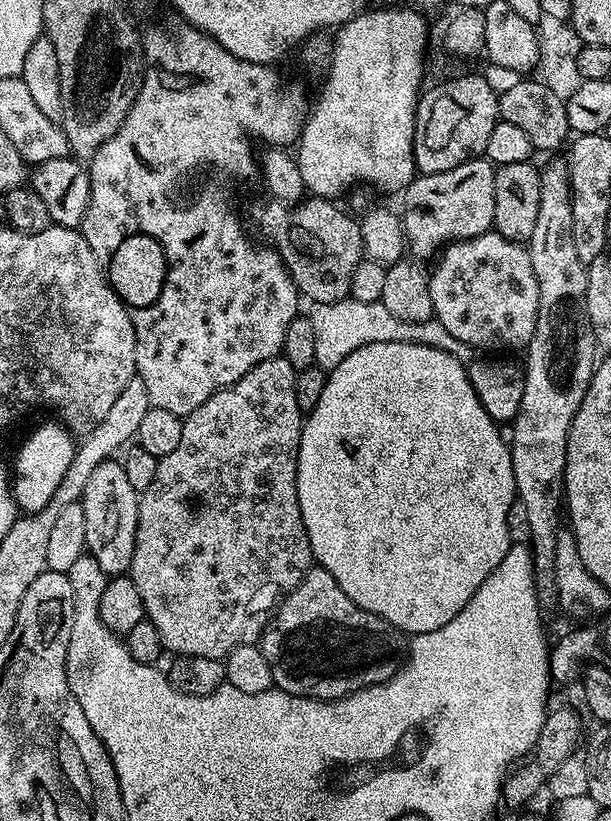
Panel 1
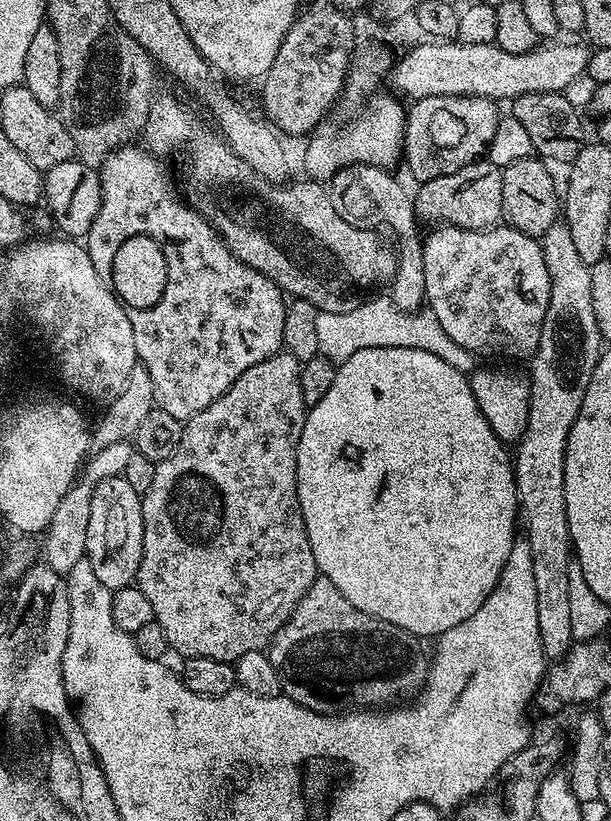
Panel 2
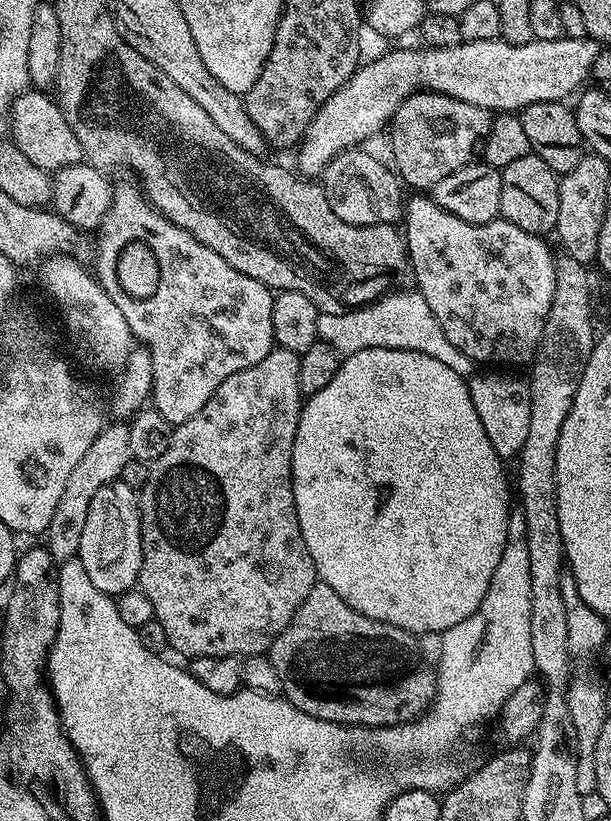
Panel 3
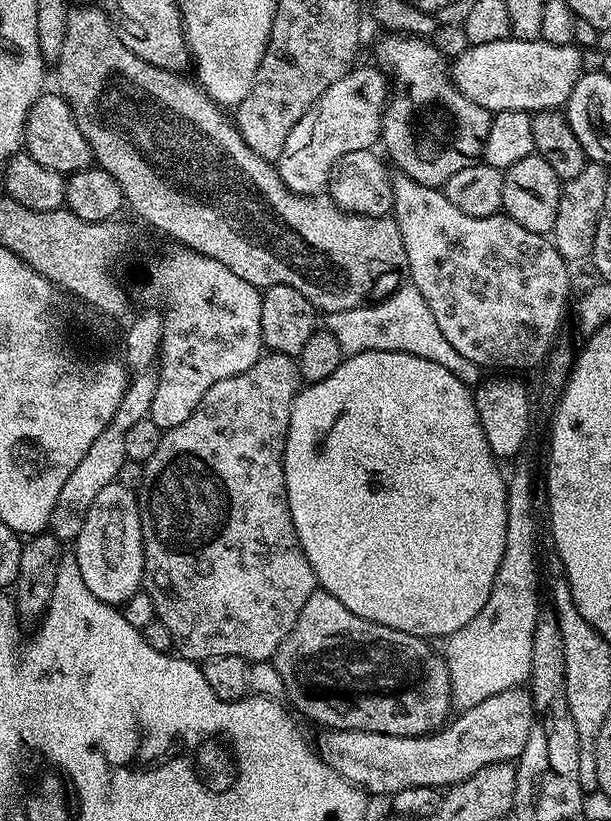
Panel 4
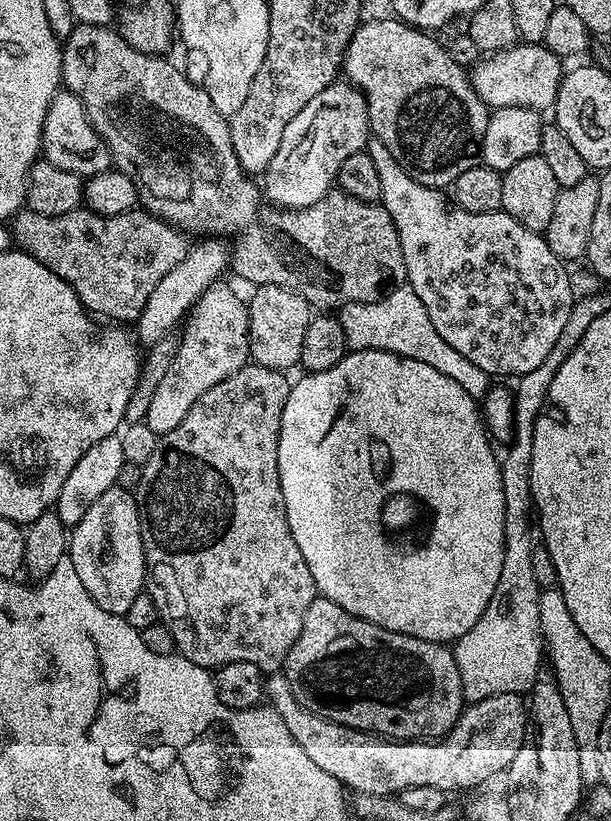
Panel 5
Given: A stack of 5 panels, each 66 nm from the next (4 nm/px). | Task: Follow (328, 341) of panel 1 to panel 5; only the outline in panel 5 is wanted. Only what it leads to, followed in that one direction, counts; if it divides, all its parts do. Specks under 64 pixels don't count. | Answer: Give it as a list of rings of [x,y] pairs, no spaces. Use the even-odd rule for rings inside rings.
[[[397,286],[391,292],[387,292],[381,300],[374,302],[354,302],[338,309],[338,315],[342,322],[342,334],[346,334],[346,342],[349,349],[361,352],[369,348],[370,350],[386,350],[406,358],[414,358],[414,362],[426,362],[426,366],[434,366],[441,374],[446,374],[446,378],[454,378],[466,390],[466,394],[477,398],[483,398],[490,387],[490,378],[486,370],[478,370],[470,358],[465,358],[463,354],[458,354],[450,342],[442,339],[442,334],[434,330],[434,322],[430,322],[430,314],[426,314],[426,306],[422,306],[422,298],[414,294],[414,290],[407,286]]]

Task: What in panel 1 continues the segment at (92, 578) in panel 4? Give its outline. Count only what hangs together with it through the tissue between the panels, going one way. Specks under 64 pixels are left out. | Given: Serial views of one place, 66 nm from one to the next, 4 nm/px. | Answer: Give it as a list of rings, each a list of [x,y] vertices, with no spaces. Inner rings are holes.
[[[109,458],[94,466],[86,481],[84,495],[78,502],[82,506],[82,518],[86,524],[84,546],[87,555],[96,559],[109,578],[127,573],[136,541],[140,496],[134,486],[130,486],[119,459]]]

